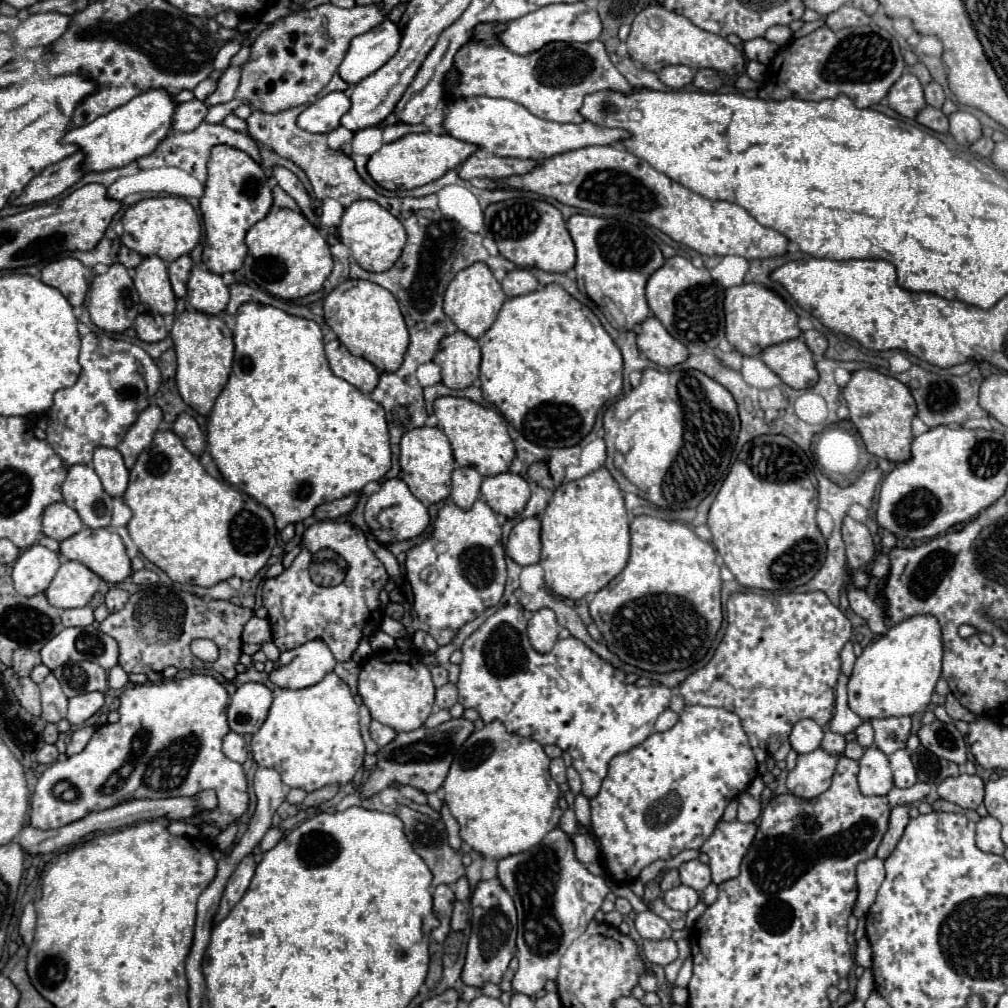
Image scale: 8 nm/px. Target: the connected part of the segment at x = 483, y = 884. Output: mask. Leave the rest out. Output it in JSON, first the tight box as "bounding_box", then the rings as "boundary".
{"bounding_box":[463,877,517,987],"boundary":[[[497,877],[479,881],[473,895],[471,895],[471,937],[467,945],[467,961],[463,967],[463,981],[465,985],[481,987],[483,983],[499,983],[503,973],[507,971],[509,961],[517,953],[515,945],[517,937],[517,911],[511,895],[501,887]]]}

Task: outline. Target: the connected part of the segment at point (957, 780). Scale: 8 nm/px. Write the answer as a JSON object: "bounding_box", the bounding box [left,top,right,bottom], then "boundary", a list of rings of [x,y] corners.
{"bounding_box":[937,775,983,809],"boundary":[[[959,775],[949,777],[937,785],[941,799],[951,801],[963,809],[977,809],[983,803],[983,781],[977,775]]]}

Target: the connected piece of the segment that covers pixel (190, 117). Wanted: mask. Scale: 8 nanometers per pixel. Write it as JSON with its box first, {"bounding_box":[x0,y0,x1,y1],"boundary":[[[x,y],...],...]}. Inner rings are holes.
{"bounding_box":[173,99,209,131],"boundary":[[[193,99],[187,103],[181,103],[173,115],[173,129],[175,131],[193,131],[199,127],[199,123],[203,123],[203,119],[207,117],[209,107],[205,107],[203,101]]]}

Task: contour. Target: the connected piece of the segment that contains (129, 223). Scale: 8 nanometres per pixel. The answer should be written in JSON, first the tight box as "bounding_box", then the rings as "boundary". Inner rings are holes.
{"bounding_box":[121,197,201,263],"boundary":[[[183,197],[141,199],[139,203],[131,205],[125,211],[121,221],[123,221],[123,227],[125,227],[125,233],[121,235],[121,239],[131,251],[137,251],[143,257],[157,255],[167,263],[175,261],[181,255],[191,253],[191,249],[201,239],[199,217],[197,217],[195,209],[191,207],[191,203]]]}

